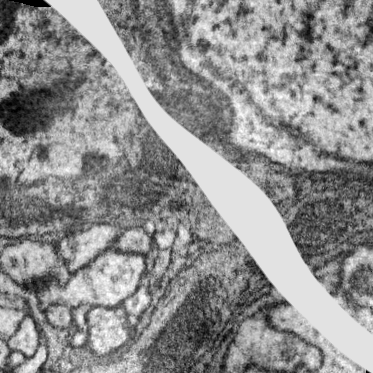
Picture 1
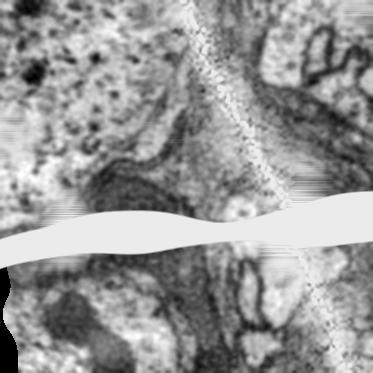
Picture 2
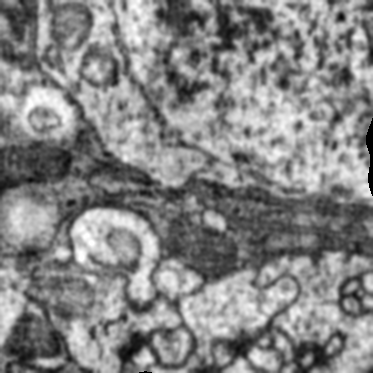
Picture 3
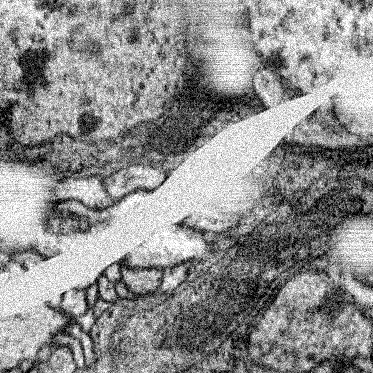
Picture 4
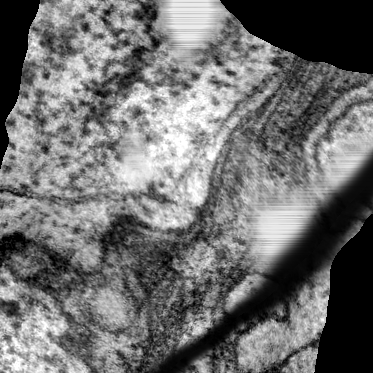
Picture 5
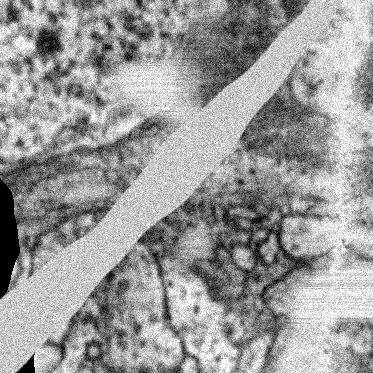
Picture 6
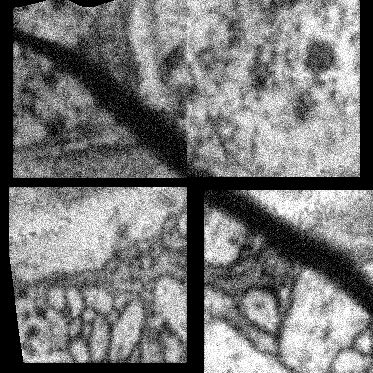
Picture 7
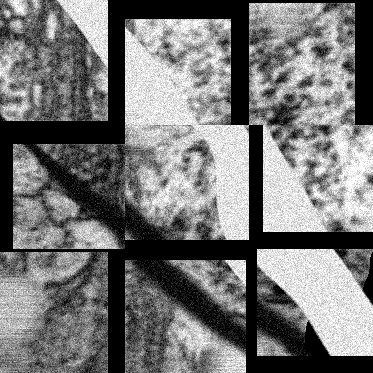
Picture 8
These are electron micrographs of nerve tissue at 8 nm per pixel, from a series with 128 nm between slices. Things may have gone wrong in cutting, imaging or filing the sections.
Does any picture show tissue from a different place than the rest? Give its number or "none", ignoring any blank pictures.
none

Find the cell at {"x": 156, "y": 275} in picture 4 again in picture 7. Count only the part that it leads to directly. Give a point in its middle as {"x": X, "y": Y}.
{"x": 258, "y": 304}

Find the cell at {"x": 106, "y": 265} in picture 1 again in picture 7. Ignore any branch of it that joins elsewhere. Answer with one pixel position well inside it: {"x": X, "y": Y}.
{"x": 219, "y": 238}

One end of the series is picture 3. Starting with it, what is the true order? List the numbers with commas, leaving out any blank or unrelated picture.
3, 8, 5, 7, 6, 2, 1, 4

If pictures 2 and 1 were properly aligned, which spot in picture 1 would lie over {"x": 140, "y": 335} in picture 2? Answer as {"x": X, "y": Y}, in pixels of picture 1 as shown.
{"x": 64, "y": 142}

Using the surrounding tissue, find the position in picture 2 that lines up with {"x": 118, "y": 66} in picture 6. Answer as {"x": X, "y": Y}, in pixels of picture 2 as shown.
{"x": 120, "y": 119}

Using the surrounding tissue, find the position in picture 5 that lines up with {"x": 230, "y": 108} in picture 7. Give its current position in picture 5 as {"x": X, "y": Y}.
{"x": 136, "y": 137}

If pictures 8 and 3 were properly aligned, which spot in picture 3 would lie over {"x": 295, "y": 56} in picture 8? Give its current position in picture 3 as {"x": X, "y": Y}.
{"x": 314, "y": 35}

